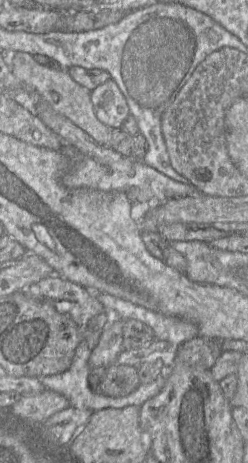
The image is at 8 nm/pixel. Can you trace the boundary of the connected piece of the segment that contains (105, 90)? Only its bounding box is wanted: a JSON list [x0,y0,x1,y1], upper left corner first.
[90,79,130,129]

